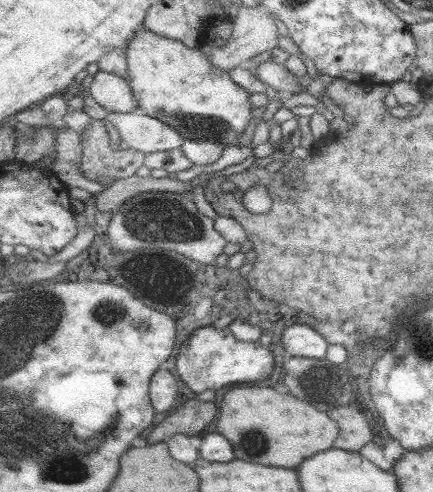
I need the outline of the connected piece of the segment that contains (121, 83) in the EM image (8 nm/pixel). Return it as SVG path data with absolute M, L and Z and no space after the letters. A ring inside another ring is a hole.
M98 70L93 75L89 93L99 105L109 111L120 113L137 111L136 96L130 81L125 77Z

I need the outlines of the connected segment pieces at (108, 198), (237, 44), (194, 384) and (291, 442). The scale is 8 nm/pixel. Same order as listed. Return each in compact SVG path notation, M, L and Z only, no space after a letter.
M133 175L124 179L117 179L111 186L104 188L103 192L97 194L97 204L94 205L97 211L113 216L128 199L142 192L185 193L194 184L195 181L185 183L165 175L161 178L154 178L150 175L145 177Z
M258 4L256 7L242 5L238 8L236 18L231 22L233 30L231 38L227 39L223 46L217 48L216 42L208 39L201 46L197 46L197 48L207 55L213 66L217 66L220 69L231 71L234 68L244 66L255 56L272 51L279 46L280 35L279 30L277 30L277 24L273 20L273 14L267 7L261 4Z
M203 326L195 330L187 342L183 342L179 360L176 360L176 370L181 380L195 392L205 390L221 390L223 386L237 384L237 382L257 382L271 376L275 368L275 356L269 348L257 342L241 342L233 336L228 328Z
M235 388L224 395L221 403L221 416L217 422L217 430L225 438L233 442L237 456L247 462L265 464L265 466L279 466L283 468L296 469L303 460L325 452L335 447L335 442L340 436L340 427L335 420L329 418L325 412L317 410L309 402L303 402L295 398L293 394L281 394L275 388Z

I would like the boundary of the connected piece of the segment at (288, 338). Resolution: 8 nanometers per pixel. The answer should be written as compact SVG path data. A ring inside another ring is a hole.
M293 324L283 332L285 348L291 356L325 359L329 342L307 324Z

